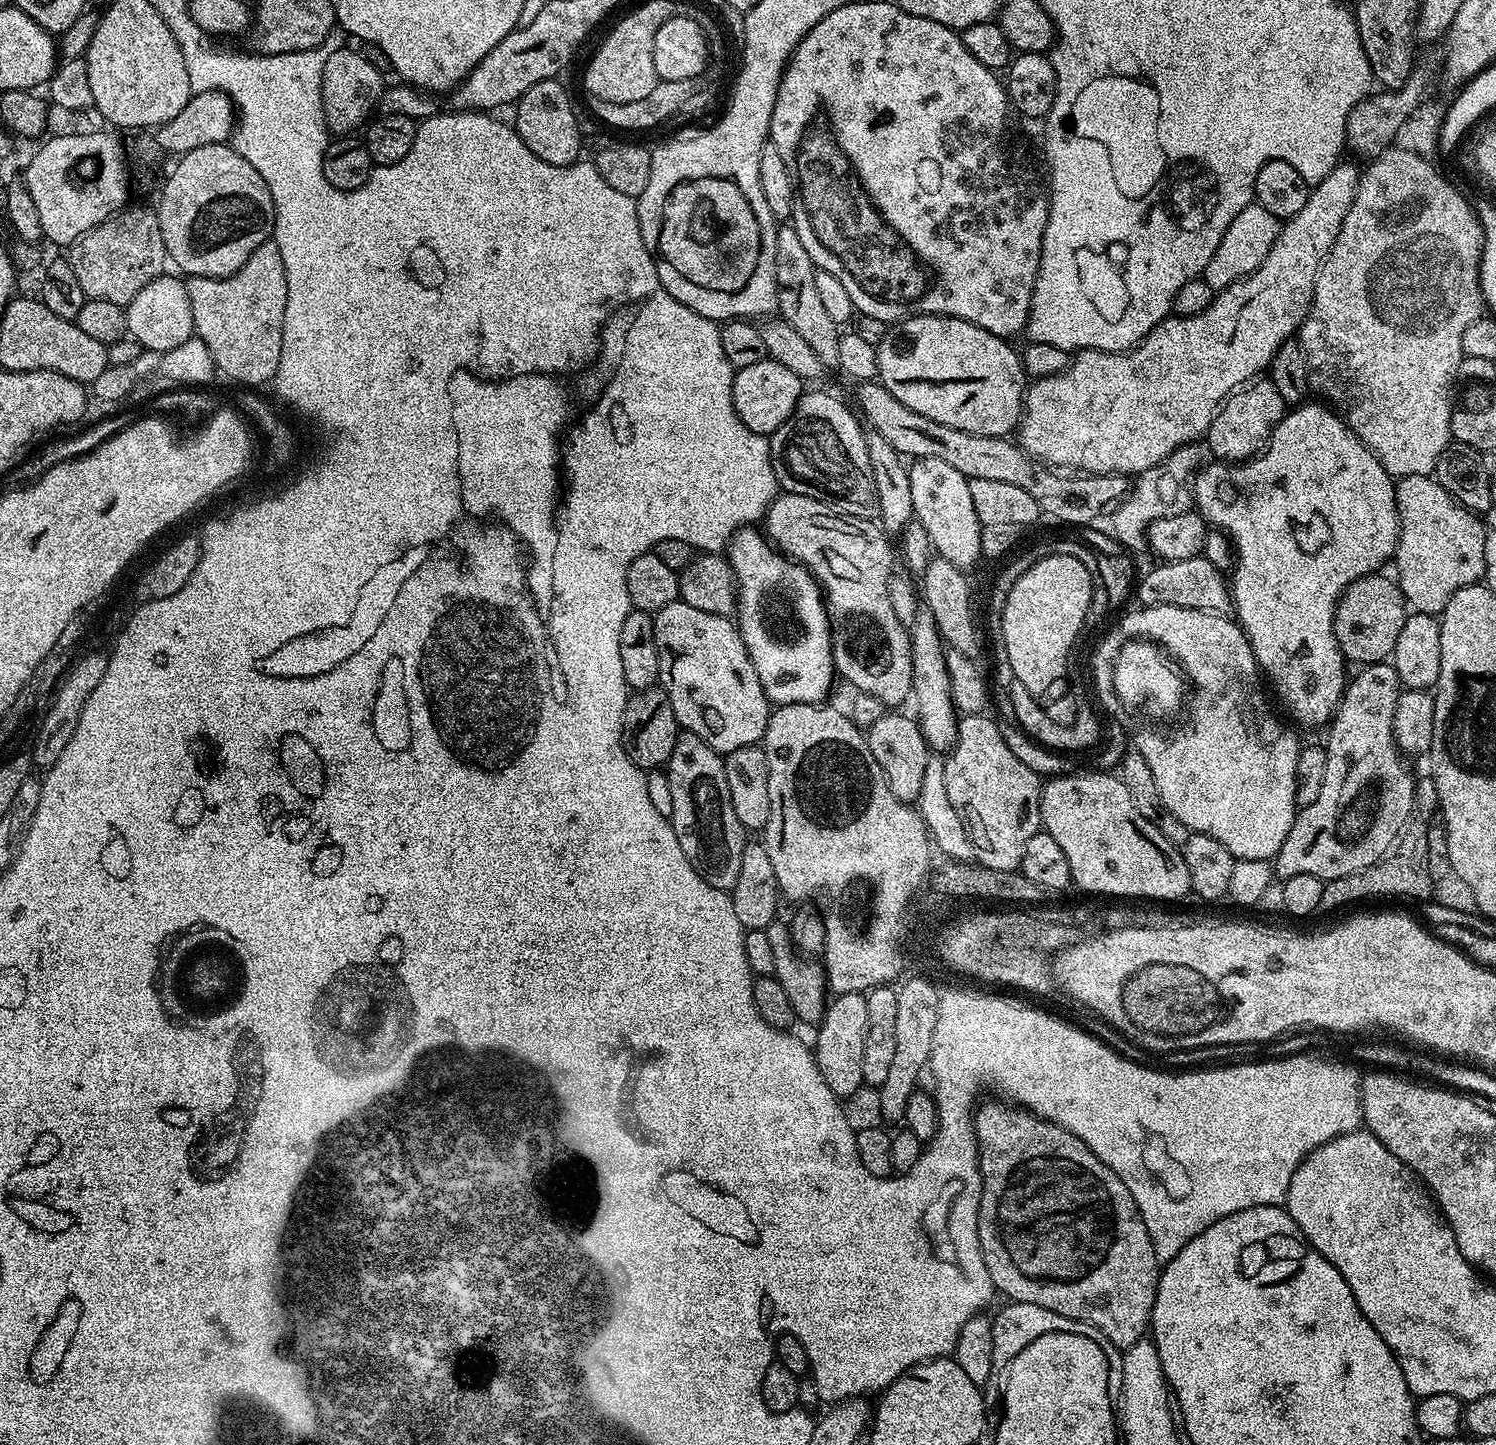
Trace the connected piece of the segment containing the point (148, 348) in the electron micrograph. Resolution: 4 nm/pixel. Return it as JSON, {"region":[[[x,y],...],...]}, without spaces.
{"region":[[[165,274],[154,278],[154,282],[146,282],[146,286],[142,286],[142,290],[138,290],[138,294],[134,294],[134,298],[126,305],[128,336],[137,340],[145,353],[163,354],[174,350],[174,346],[182,346],[182,342],[193,339],[196,327],[194,314],[190,310],[190,294],[186,294],[185,281],[179,275],[176,276]]]}

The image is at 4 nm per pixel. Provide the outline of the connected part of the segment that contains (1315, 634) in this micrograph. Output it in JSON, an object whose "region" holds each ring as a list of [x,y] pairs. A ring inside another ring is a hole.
{"region":[[[1305,402],[1291,410],[1285,411],[1280,425],[1272,431],[1272,437],[1263,452],[1252,457],[1247,462],[1211,462],[1205,463],[1195,473],[1190,485],[1195,511],[1199,512],[1213,529],[1219,530],[1230,538],[1234,549],[1234,567],[1230,572],[1230,587],[1232,590],[1232,607],[1235,619],[1248,636],[1250,646],[1254,650],[1254,658],[1260,666],[1260,671],[1272,683],[1276,696],[1288,707],[1288,712],[1300,724],[1308,728],[1327,725],[1340,699],[1344,696],[1346,661],[1338,646],[1338,638],[1334,630],[1336,607],[1340,596],[1358,578],[1370,576],[1381,571],[1384,563],[1391,561],[1396,555],[1396,544],[1400,540],[1400,515],[1396,509],[1396,480],[1382,466],[1382,462],[1372,450],[1352,432],[1343,416],[1337,414],[1331,407],[1323,403]]]}

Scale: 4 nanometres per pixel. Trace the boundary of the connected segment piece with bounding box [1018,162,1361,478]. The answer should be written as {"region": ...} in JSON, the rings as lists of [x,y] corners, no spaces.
{"region":[[[1347,162],[1336,164],[1334,170],[1330,170],[1330,174],[1326,174],[1326,178],[1318,181],[1309,191],[1306,206],[1302,206],[1302,210],[1298,214],[1283,221],[1278,238],[1269,253],[1266,254],[1265,260],[1244,279],[1235,281],[1228,288],[1217,291],[1212,297],[1210,306],[1206,306],[1206,310],[1193,316],[1170,314],[1165,320],[1158,322],[1154,326],[1154,330],[1150,330],[1150,334],[1146,334],[1143,342],[1137,344],[1135,348],[1129,348],[1127,352],[1103,352],[1093,348],[1079,349],[1069,359],[1066,370],[1062,370],[1060,375],[1033,379],[1027,385],[1024,393],[1024,411],[1020,413],[1018,425],[1020,447],[1033,460],[1038,460],[1041,464],[1049,465],[1056,470],[1079,470],[1084,474],[1115,474],[1132,478],[1158,466],[1163,460],[1170,458],[1170,454],[1174,454],[1174,450],[1184,447],[1185,444],[1195,444],[1201,438],[1207,437],[1208,427],[1214,422],[1221,404],[1241,386],[1249,383],[1257,374],[1263,373],[1260,371],[1263,368],[1265,371],[1271,365],[1278,346],[1282,346],[1282,342],[1293,339],[1299,333],[1301,324],[1308,317],[1308,308],[1312,305],[1312,295],[1320,268],[1324,265],[1328,252],[1334,246],[1334,242],[1342,230],[1342,222],[1356,197],[1356,191],[1360,185],[1360,173],[1359,167],[1355,168],[1354,165],[1347,164]]]}

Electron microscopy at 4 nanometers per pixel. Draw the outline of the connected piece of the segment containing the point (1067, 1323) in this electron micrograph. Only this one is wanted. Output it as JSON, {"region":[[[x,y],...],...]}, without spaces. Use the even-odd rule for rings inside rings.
{"region":[[[1008,1302],[1005,1305],[997,1316],[991,1317],[992,1337],[994,1338],[994,1369],[1007,1369],[1009,1362],[1018,1358],[1018,1354],[1022,1354],[1022,1350],[1026,1350],[1026,1346],[1030,1346],[1030,1342],[1034,1342],[1034,1338],[1038,1338],[1042,1334],[1069,1332],[1091,1338],[1100,1347],[1100,1352],[1108,1356],[1108,1369],[1110,1378],[1114,1378],[1114,1386],[1118,1390],[1123,1386],[1121,1349],[1115,1348],[1110,1342],[1110,1338],[1106,1338],[1106,1334],[1102,1334],[1102,1330],[1077,1320],[1071,1320],[1062,1314],[1054,1314],[1054,1310],[1046,1310],[1046,1306],[1034,1306],[1030,1302]]]}

